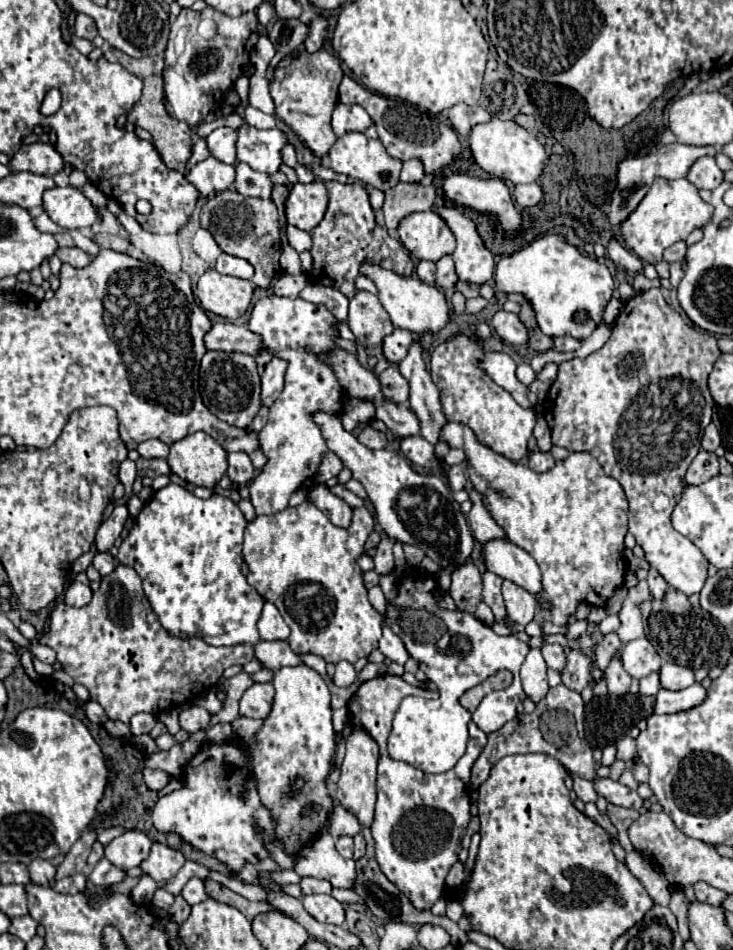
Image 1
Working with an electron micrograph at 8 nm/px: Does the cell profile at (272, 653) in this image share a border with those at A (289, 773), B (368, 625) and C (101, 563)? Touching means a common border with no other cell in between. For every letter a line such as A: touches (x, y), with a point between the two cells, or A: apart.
A: touches (289, 665)
B: touches (290, 647)
C: apart

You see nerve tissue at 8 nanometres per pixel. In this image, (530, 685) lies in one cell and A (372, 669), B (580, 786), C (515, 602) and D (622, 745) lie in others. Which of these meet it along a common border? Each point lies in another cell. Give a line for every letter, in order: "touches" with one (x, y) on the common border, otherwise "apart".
A: apart
B: apart
C: apart
D: apart

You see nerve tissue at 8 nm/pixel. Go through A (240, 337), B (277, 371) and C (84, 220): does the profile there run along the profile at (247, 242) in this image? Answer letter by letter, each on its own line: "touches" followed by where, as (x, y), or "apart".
A: apart
B: apart
C: apart

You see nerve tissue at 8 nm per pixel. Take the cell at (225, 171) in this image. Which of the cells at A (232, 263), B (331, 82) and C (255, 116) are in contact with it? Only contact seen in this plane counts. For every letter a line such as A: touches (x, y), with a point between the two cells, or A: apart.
A: apart
B: apart
C: apart

